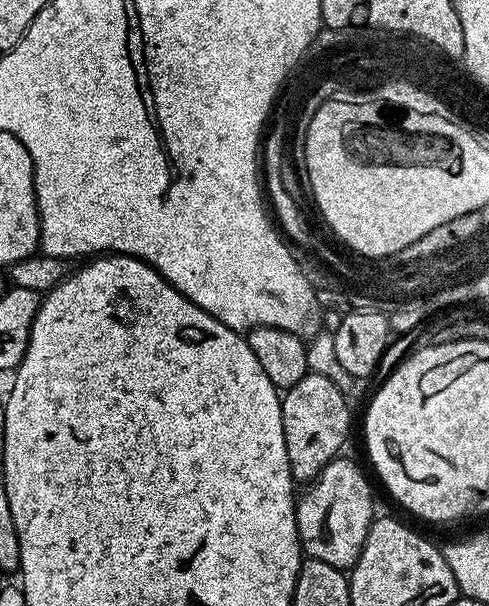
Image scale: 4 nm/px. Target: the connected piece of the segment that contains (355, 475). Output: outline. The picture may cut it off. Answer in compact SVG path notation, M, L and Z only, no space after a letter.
M335 458L325 466L316 479L299 493L296 501L296 525L300 535L300 547L305 557L327 562L341 570L351 570L362 554L366 534L370 530L374 513L372 513L372 484L368 481L369 473L359 468L352 460Z

